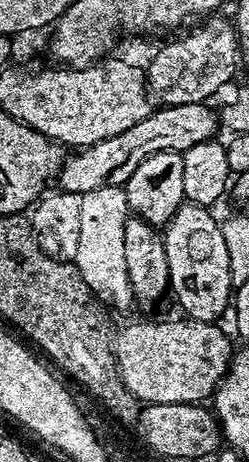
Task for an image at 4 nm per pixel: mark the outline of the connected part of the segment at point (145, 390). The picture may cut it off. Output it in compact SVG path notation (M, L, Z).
M179 317L172 323L131 323L123 332L114 336L115 360L121 377L129 389L138 397L140 404L194 403L202 404L214 396L219 384L227 375L233 360L231 339L219 328L218 322L202 323L196 319Z

